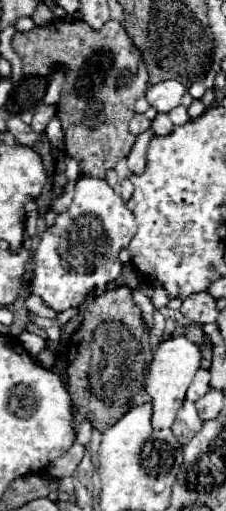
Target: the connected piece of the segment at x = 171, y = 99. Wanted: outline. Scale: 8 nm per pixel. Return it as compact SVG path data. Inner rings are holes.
M167 79L157 85L151 85L145 97L151 103L151 107L157 109L157 113L169 113L177 105L181 105L181 97L185 95L185 91L187 89L179 81Z

